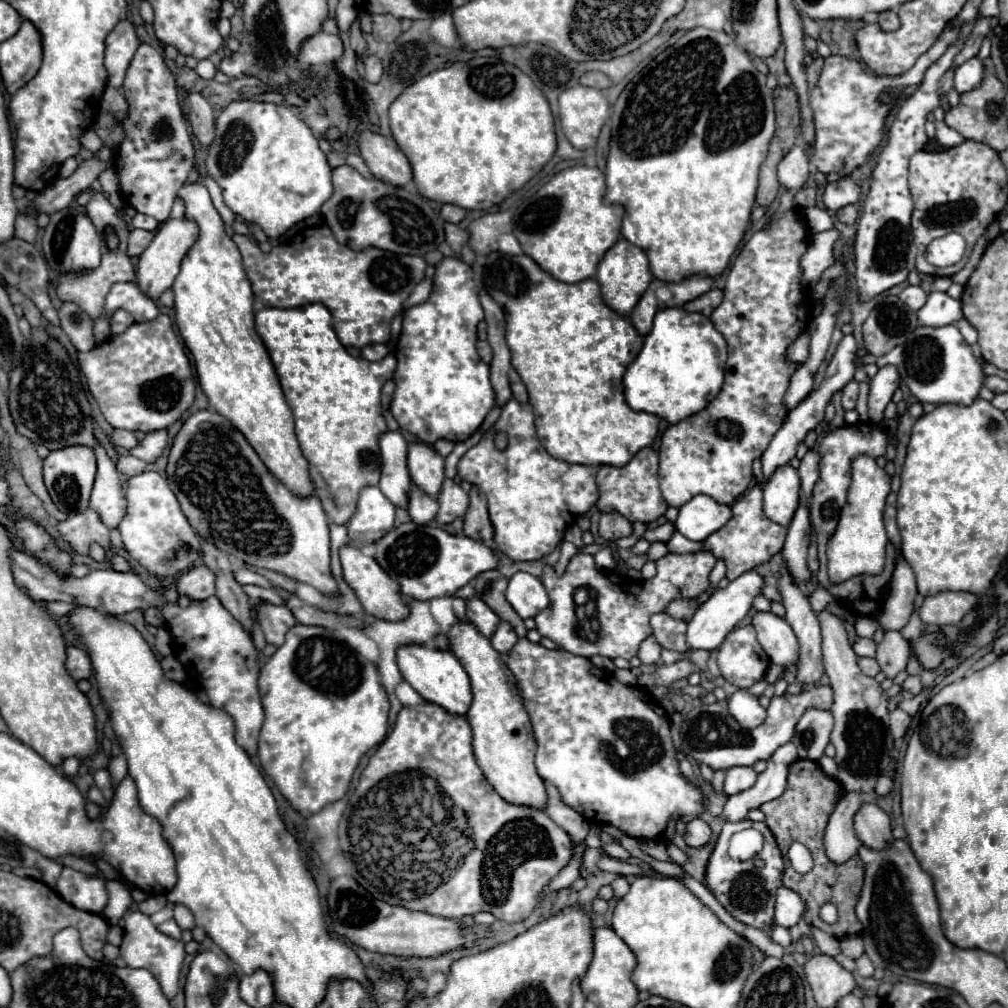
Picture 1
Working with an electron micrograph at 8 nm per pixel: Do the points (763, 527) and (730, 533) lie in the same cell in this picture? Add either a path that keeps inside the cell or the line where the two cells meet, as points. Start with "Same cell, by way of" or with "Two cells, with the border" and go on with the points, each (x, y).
Same cell, by way of (750, 533)

